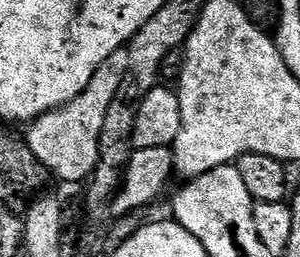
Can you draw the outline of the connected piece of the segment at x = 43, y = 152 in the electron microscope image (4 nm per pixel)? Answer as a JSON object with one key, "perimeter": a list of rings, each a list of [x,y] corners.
{"perimeter":[[[127,47],[114,50],[102,66],[90,78],[90,86],[82,90],[76,98],[60,105],[59,108],[44,112],[27,125],[26,139],[34,158],[42,162],[42,166],[53,177],[65,180],[68,184],[87,181],[96,169],[98,162],[98,138],[102,138],[102,125],[106,118],[106,109],[114,94],[118,94],[118,86],[122,78],[126,78],[126,69],[130,63]]]}

